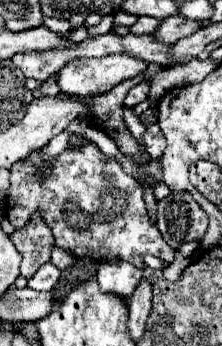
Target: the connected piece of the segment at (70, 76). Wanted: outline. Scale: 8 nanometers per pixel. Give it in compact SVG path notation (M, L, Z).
M112 54L106 58L82 58L66 64L58 74L58 86L62 92L74 96L106 94L110 88L124 80L142 74L148 62L132 58L128 54Z

